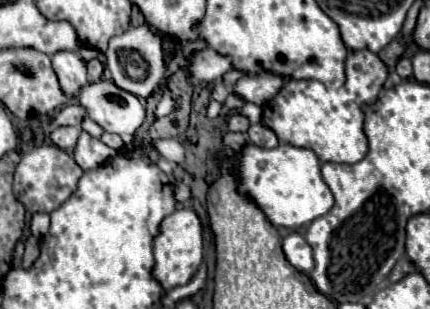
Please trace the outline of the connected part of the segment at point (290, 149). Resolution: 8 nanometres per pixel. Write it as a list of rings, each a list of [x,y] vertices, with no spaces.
[[[248,143],[242,149],[240,161],[240,193],[246,193],[248,197],[252,195],[276,227],[298,229],[326,215],[334,205],[334,197],[324,183],[320,169],[320,159],[312,149],[286,143],[280,143],[276,149],[262,149]]]

